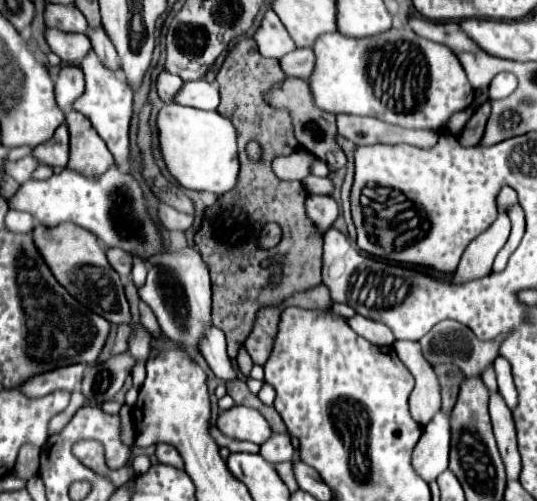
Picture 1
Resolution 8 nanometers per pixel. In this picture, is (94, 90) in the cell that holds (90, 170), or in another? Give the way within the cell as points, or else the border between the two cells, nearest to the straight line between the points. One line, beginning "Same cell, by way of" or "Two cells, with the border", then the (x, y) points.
Two cells, with the border (71, 109), (82, 113), (91, 121), (97, 133), (107, 144), (109, 151), (113, 154), (116, 164)

